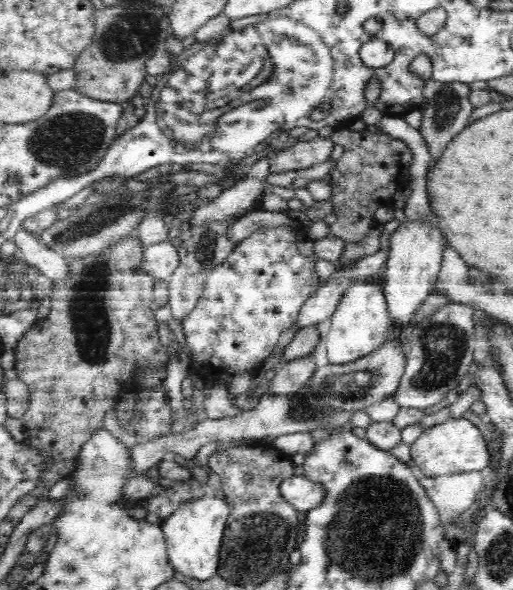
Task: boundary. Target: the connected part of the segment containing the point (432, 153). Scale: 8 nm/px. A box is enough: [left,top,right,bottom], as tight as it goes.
[419,80,474,164]

